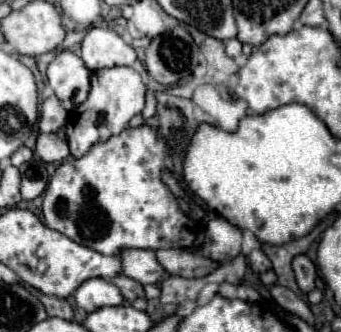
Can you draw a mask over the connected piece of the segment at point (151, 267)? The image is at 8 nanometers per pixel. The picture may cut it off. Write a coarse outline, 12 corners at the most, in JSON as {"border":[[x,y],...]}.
{"border":[[125,250],[123,274],[143,286],[167,276],[155,250]]}

